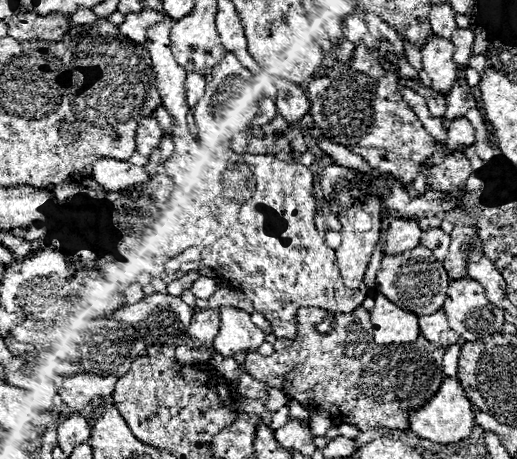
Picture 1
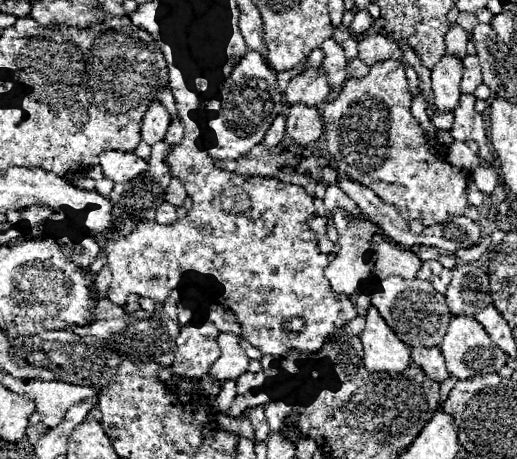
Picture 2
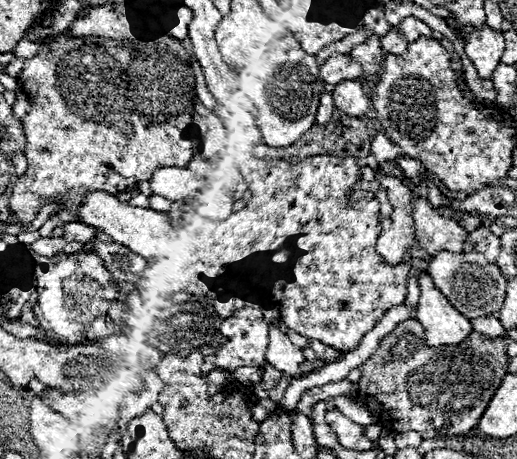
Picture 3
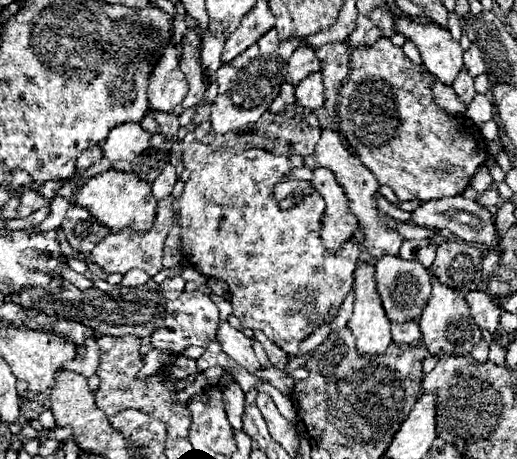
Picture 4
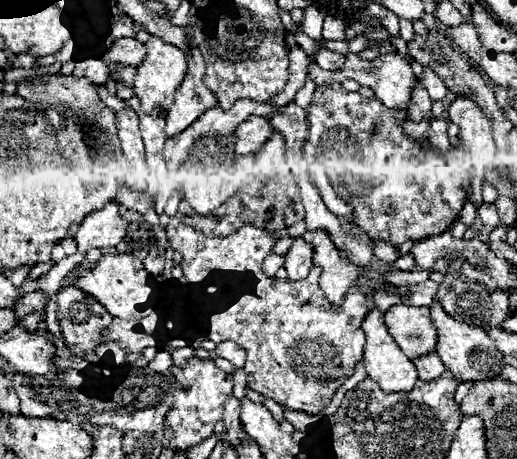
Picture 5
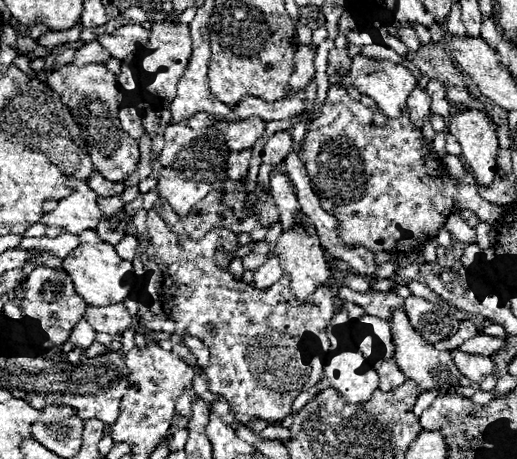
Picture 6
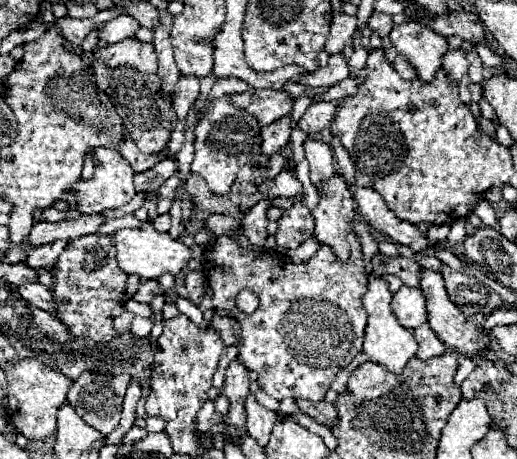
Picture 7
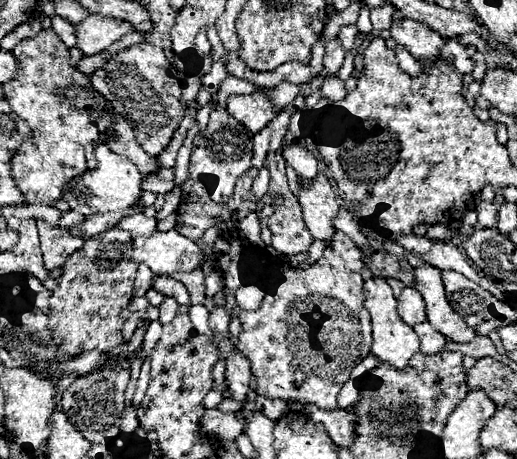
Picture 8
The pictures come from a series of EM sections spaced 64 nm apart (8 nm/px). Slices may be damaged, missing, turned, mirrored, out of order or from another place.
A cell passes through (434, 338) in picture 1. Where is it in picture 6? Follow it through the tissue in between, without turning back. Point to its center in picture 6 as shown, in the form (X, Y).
(391, 378)

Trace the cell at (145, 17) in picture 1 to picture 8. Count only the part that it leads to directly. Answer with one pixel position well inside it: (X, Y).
(95, 35)

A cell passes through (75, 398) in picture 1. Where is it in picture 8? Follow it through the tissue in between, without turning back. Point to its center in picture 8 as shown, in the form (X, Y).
(30, 403)

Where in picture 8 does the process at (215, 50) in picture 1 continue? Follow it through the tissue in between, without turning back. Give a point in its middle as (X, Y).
(206, 3)

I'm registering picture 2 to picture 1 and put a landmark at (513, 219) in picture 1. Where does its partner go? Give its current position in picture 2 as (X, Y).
(516, 261)

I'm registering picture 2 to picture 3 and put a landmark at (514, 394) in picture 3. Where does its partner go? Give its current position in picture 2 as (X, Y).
(446, 430)

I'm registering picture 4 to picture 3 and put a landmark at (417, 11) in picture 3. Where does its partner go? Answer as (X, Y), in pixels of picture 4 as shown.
(387, 12)

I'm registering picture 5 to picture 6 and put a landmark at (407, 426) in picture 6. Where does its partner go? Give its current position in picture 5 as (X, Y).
(450, 411)

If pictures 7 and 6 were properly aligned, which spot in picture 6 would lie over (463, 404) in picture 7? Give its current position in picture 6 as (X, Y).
(424, 433)

